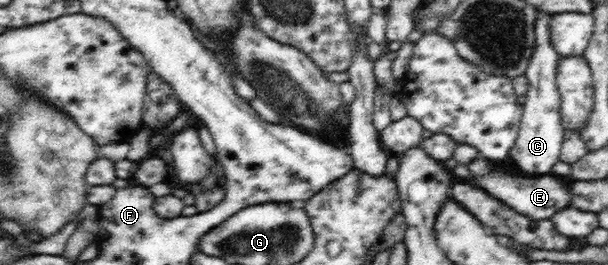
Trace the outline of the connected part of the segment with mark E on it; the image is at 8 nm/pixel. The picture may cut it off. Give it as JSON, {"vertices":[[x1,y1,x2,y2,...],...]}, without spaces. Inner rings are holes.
{"vertices":[[484,158,472,160,467,166,470,171,470,180,477,186,484,189,490,196,513,208,518,214,523,214,532,220,548,220,558,210,568,206,570,179,562,180,562,178,558,178,553,174,526,177,521,174,511,173,503,165,497,165],[564,182,568,182,568,186]]}

